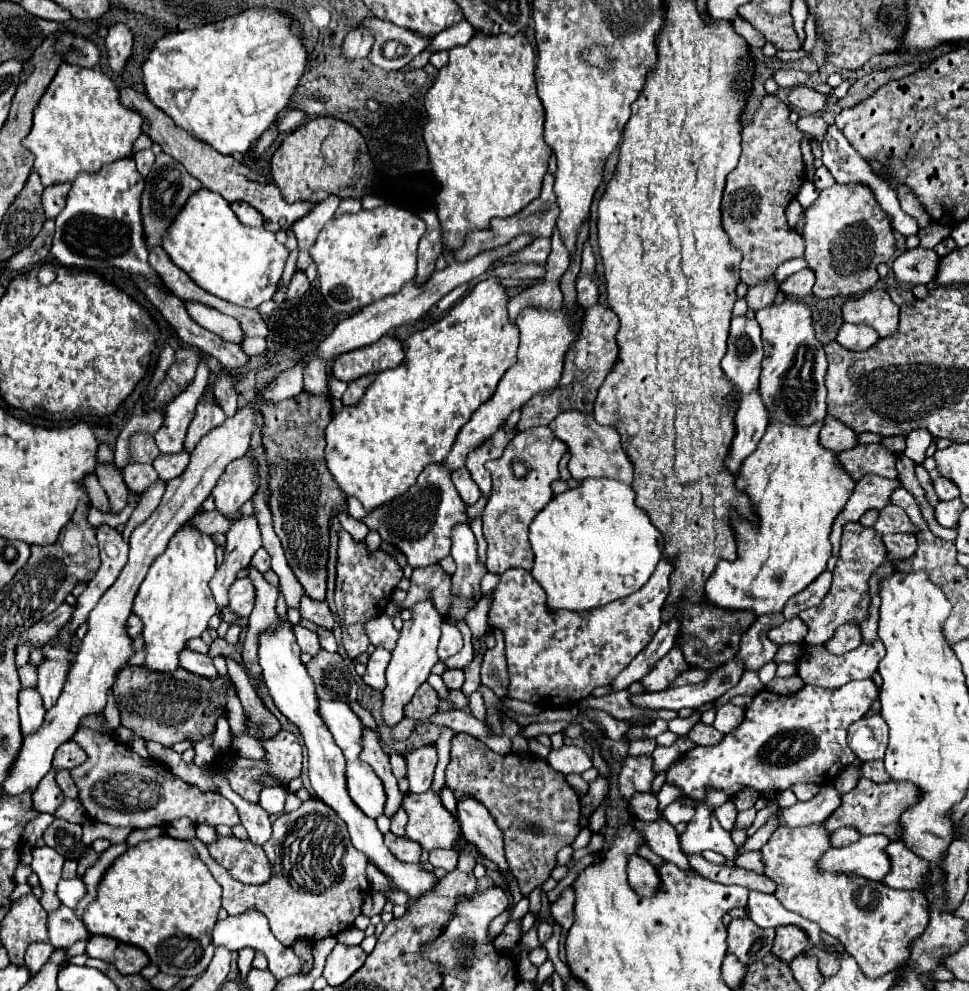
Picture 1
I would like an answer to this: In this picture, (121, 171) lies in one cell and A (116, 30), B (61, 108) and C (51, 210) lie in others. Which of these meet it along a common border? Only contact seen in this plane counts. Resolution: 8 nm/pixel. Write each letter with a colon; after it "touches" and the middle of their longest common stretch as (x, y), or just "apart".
A: apart
B: touches (101, 167)
C: touches (65, 202)

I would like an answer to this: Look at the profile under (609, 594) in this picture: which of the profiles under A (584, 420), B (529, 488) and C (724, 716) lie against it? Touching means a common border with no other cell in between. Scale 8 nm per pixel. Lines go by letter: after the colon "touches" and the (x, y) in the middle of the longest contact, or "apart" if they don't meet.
A: touches (606, 478)
B: touches (528, 533)
C: apart

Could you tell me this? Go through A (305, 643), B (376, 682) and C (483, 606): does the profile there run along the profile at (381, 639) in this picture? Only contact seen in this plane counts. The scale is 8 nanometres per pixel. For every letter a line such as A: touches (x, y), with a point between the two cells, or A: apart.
A: apart
B: touches (384, 648)
C: apart

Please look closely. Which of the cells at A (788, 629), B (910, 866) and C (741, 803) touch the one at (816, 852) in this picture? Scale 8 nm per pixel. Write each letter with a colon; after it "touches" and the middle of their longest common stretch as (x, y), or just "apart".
A: apart
B: touches (898, 888)
C: apart

